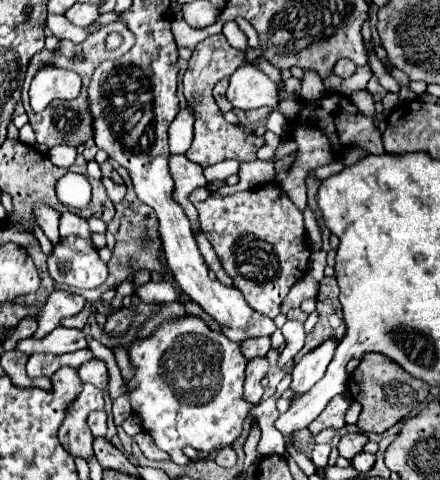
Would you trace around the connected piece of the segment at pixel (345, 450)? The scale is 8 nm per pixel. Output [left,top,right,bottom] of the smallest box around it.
[337,434,367,460]

